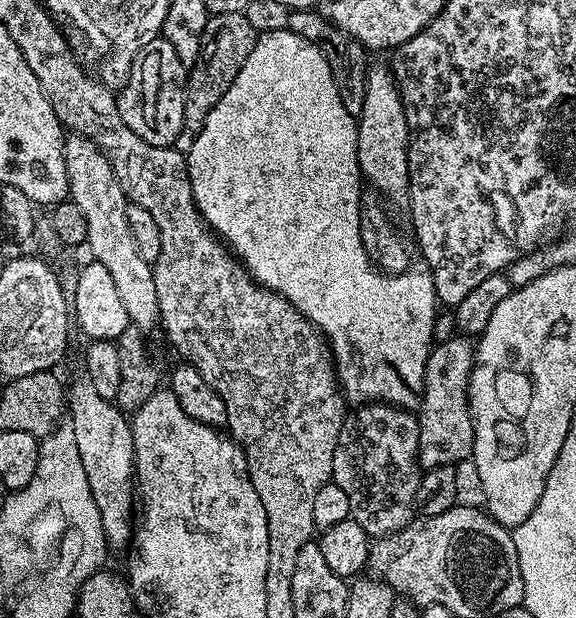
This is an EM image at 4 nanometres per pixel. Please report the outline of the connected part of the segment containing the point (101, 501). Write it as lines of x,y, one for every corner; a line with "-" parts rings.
87,378
80,379
67,392
67,420
75,430
75,446
79,446
79,458
83,458
87,486
91,486
95,506
99,506
105,543
110,549
128,549
135,536
133,426
114,401
103,399

